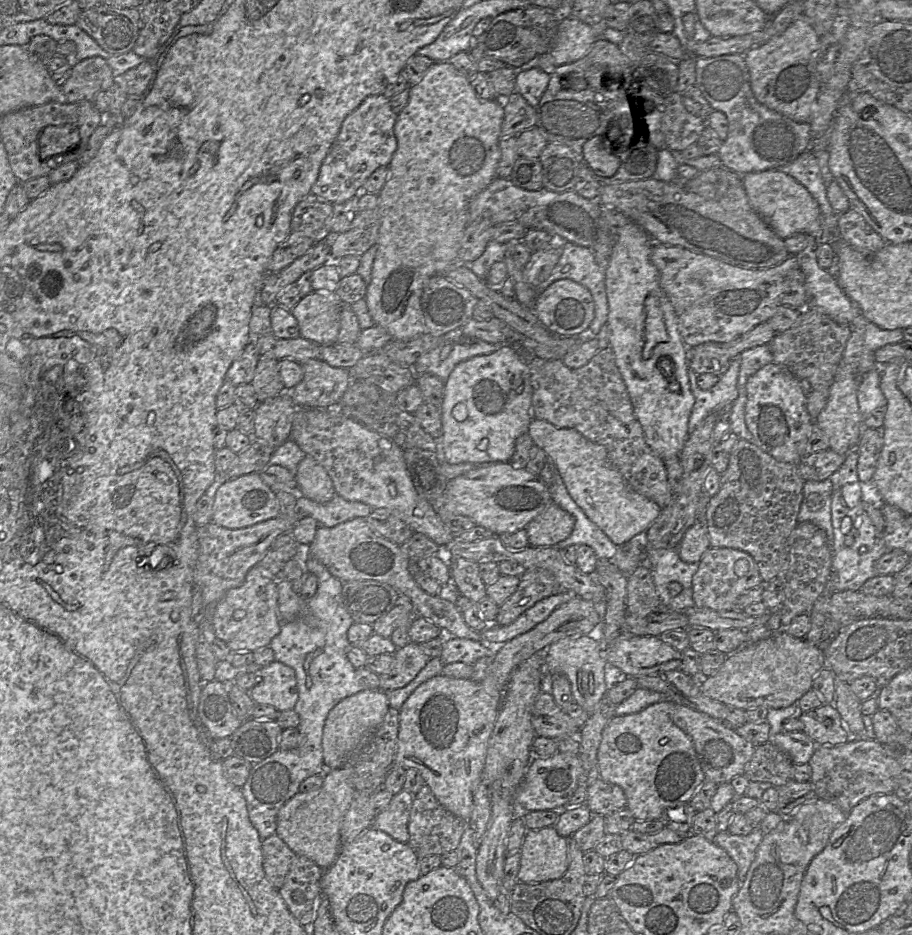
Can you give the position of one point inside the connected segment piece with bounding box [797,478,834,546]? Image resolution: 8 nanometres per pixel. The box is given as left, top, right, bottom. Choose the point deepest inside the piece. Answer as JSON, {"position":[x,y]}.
{"position":[815,507]}

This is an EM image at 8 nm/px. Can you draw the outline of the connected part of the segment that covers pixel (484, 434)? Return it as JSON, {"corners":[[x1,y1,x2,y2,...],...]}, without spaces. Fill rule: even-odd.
{"corners":[[504,345,495,352,475,356,455,366,444,382,444,399,440,408,442,418,442,434,438,439,436,456,439,463,450,464,473,463,476,465,494,462,509,462,515,450,516,439,528,433,532,416,531,385,532,369,520,352,512,345],[462,405,466,409,466,418,459,421,453,417,453,408]]}

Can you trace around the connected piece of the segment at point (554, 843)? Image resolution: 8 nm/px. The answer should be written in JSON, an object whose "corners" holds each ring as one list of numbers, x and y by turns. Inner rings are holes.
{"corners":[[554,826,528,830,519,850,518,883,537,884,561,878,568,869,567,840,556,832]]}

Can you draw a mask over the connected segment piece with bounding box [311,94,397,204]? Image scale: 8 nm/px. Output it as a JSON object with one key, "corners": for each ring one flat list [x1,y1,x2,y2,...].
{"corners":[[383,94,366,97,343,120,339,133,321,164,311,193,332,204,343,203,359,195,367,178,377,168,389,165,397,146,393,132,396,118,397,114,393,112,389,99]]}

